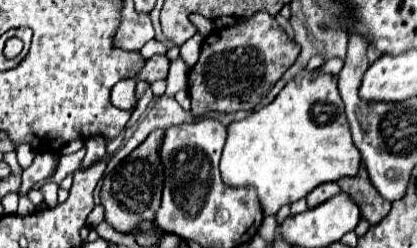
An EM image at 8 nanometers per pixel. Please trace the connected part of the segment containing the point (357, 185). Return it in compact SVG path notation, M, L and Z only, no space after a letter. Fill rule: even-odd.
M361 165L359 169L359 175L357 177L351 177L351 179L341 179L339 181L339 187L341 191L345 191L347 195L351 195L355 199L355 203L359 205L363 217L371 223L371 225L377 225L381 223L383 215L387 215L391 211L391 203L387 199L383 199L375 187L371 185L369 181L369 175L367 175L367 169Z

